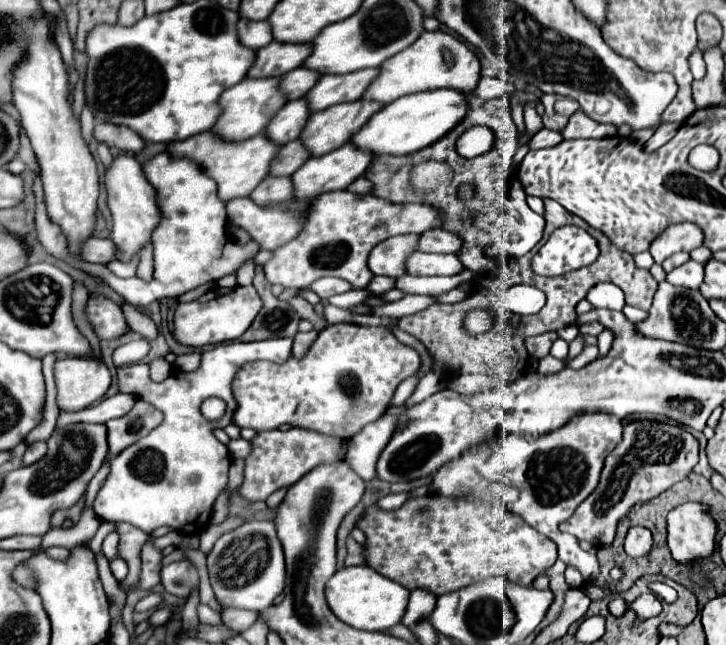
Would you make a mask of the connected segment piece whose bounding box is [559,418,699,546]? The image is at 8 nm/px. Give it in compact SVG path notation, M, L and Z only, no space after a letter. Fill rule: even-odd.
M649 418L623 422L623 438L613 454L605 458L597 490L577 506L571 518L561 522L561 532L569 532L593 546L611 544L619 518L625 516L633 504L651 500L685 478L697 464L695 460L699 462L699 442L691 432Z

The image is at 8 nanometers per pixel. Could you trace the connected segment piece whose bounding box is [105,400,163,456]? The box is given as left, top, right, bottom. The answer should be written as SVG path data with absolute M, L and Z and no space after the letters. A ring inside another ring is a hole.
M137 400L137 404L121 418L109 420L107 426L107 442L109 454L117 456L127 446L135 444L141 436L147 436L155 426L159 426L163 414L149 402Z

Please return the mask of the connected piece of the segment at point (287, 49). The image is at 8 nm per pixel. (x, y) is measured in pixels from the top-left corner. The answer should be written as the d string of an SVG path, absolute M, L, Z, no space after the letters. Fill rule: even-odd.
M273 40L269 46L257 50L257 60L255 66L249 70L249 78L269 78L269 76L285 76L289 70L295 70L309 58L309 44L283 44Z

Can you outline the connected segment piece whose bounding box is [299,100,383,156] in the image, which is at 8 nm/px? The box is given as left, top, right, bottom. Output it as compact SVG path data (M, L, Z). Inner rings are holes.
M357 100L345 102L341 106L329 106L329 110L321 110L311 114L303 134L299 136L311 156L323 156L345 142L349 142L373 116L373 112L381 110L383 104L373 100Z

